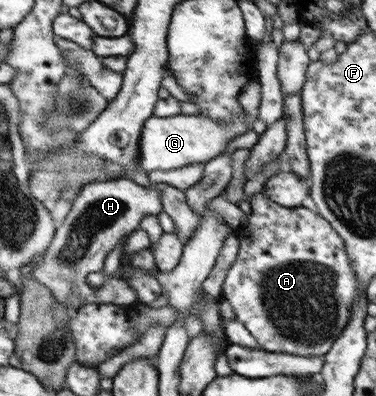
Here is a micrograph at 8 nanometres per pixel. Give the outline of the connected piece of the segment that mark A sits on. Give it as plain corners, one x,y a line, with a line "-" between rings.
265,191
254,194
249,198
249,203
252,206
252,211
247,217
247,226
245,226
247,234
245,234
245,238
239,238
239,254
227,272
222,300
233,306
236,319
255,337
261,349
273,353
294,354
295,356
324,356
329,352
338,334
342,333
342,330
346,327
350,319
351,308
359,300
359,278
355,277
355,273
351,271
349,257
347,257
345,251
345,243
327,220
317,211
311,211
303,205
295,208
281,206
273,202

